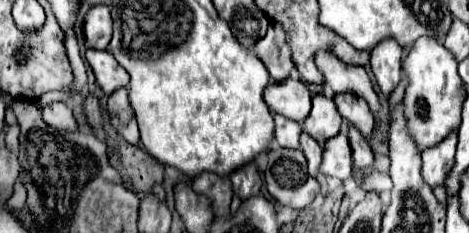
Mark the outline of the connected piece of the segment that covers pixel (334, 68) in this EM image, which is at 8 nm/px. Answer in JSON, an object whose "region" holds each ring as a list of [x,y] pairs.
{"region":[[[318,50],[316,62],[318,62],[318,70],[322,70],[324,86],[328,86],[332,92],[354,92],[370,104],[374,114],[378,112],[380,108],[378,94],[374,92],[372,82],[362,66],[350,66],[334,58],[330,50]]]}

